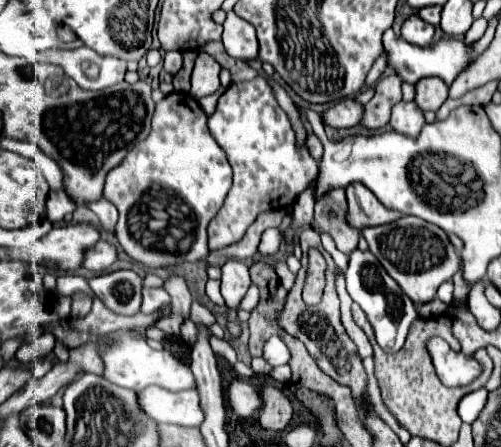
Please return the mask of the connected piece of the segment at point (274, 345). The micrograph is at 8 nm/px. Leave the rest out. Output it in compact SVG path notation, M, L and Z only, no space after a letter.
M271 336L263 348L263 358L271 364L271 366L283 366L289 364L291 360L291 352L285 346L285 342L279 336Z

